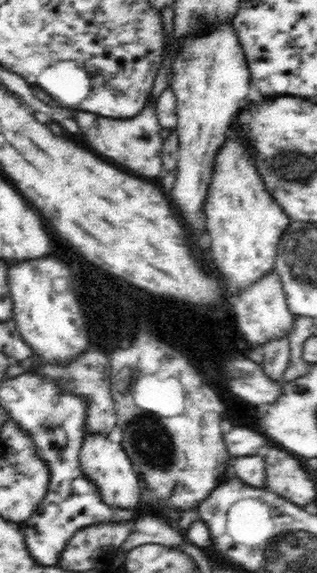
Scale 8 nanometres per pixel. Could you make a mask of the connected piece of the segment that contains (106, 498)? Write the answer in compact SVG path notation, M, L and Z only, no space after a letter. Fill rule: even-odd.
M104 433L85 435L80 451L80 464L85 477L97 486L103 503L135 513L139 511L142 486L131 460L120 443L109 440Z

